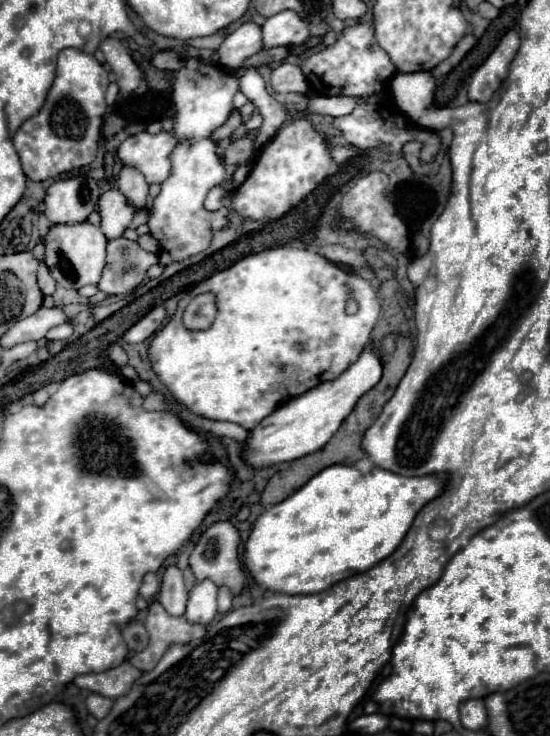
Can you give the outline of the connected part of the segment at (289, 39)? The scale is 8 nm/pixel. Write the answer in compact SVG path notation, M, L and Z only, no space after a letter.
M285 10L267 18L261 30L263 30L265 50L277 48L277 46L297 46L309 38L309 24L291 10Z

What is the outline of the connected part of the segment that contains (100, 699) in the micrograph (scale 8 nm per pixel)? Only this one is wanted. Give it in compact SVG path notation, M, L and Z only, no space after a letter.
M91 694L87 698L87 710L97 720L103 720L103 716L107 716L107 712L111 710L111 706L113 706L113 700L111 698L105 698L105 696L99 696L99 694Z

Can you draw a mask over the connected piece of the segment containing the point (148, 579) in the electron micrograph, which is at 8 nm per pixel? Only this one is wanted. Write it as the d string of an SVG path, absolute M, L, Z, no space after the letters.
M147 574L143 580L143 586L141 586L141 596L147 602L151 602L159 594L159 584L161 584L161 580L157 574Z

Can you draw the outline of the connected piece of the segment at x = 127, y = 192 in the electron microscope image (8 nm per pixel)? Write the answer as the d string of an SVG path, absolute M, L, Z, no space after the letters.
M121 168L119 176L117 176L117 186L123 192L123 196L127 196L129 204L135 210L145 208L149 186L147 186L145 178L137 170L133 170L133 168Z

